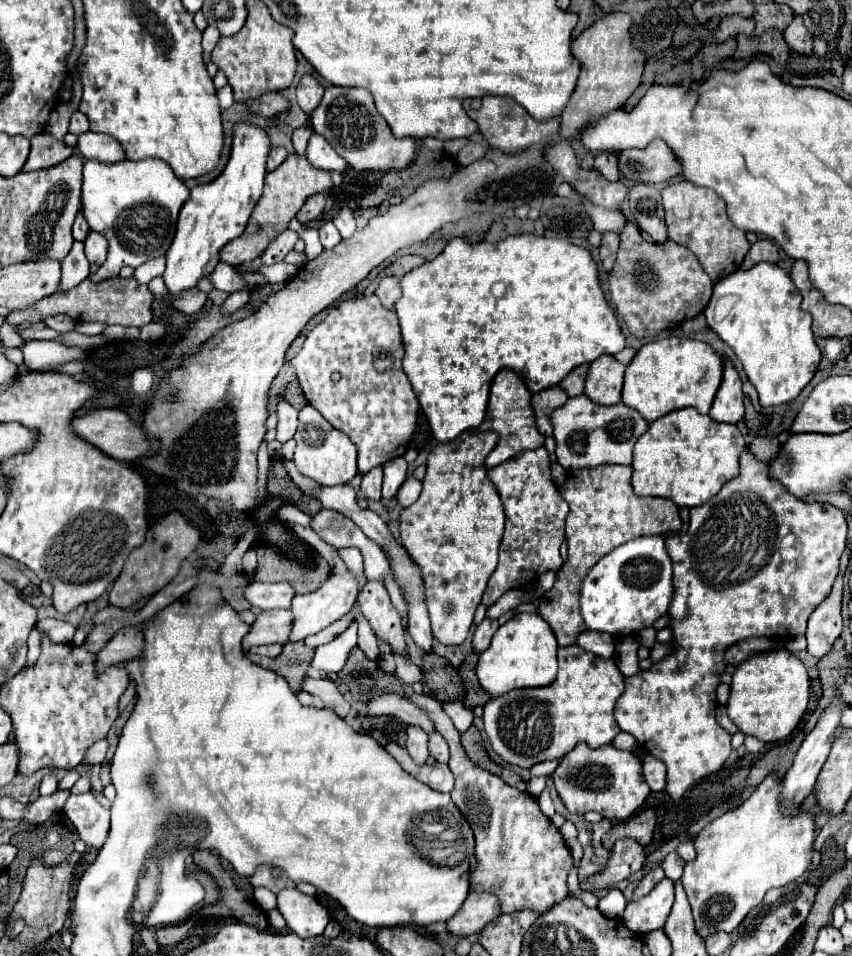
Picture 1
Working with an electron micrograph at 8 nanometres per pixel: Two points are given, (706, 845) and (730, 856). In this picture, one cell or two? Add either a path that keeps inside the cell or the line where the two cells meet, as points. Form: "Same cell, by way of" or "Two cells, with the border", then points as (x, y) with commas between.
Same cell, by way of (715, 840)

